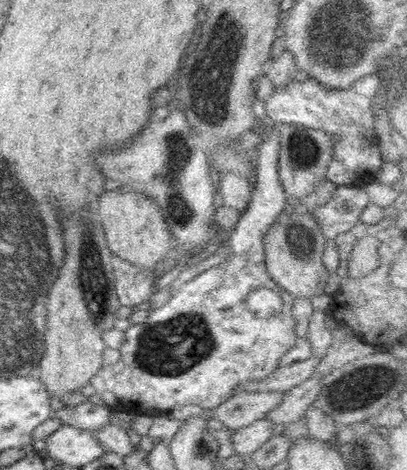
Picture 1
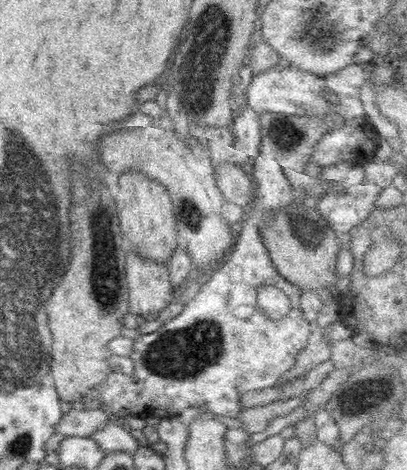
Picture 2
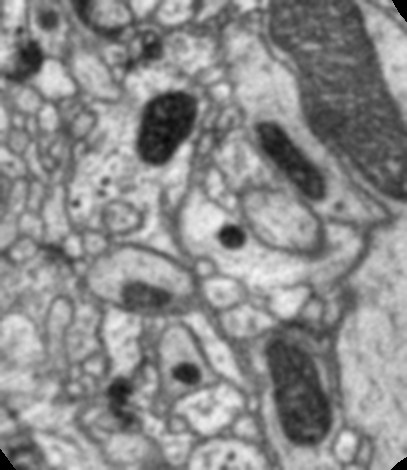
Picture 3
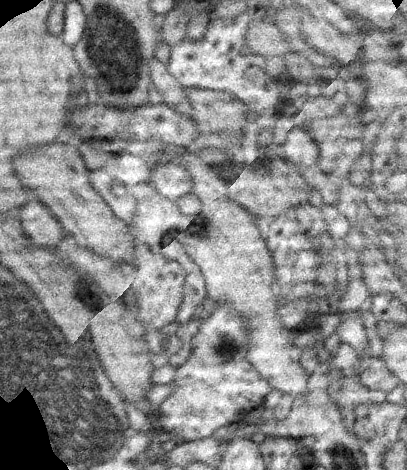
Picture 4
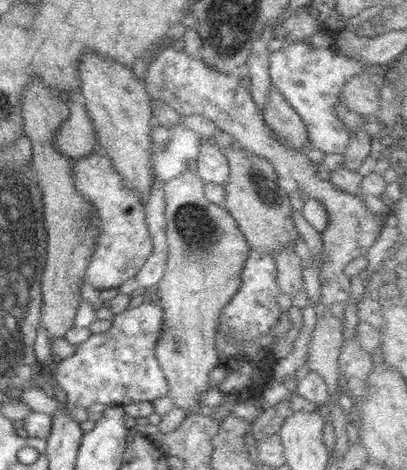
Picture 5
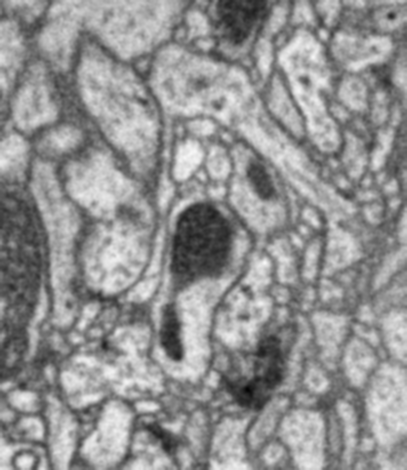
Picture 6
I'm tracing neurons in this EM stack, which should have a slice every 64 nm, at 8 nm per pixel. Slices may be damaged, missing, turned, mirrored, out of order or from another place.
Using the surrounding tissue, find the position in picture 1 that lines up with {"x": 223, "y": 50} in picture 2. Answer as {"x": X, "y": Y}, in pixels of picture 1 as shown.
{"x": 240, "y": 54}

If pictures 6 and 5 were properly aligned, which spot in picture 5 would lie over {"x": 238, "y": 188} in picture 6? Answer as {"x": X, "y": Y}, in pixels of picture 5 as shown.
{"x": 234, "y": 187}

